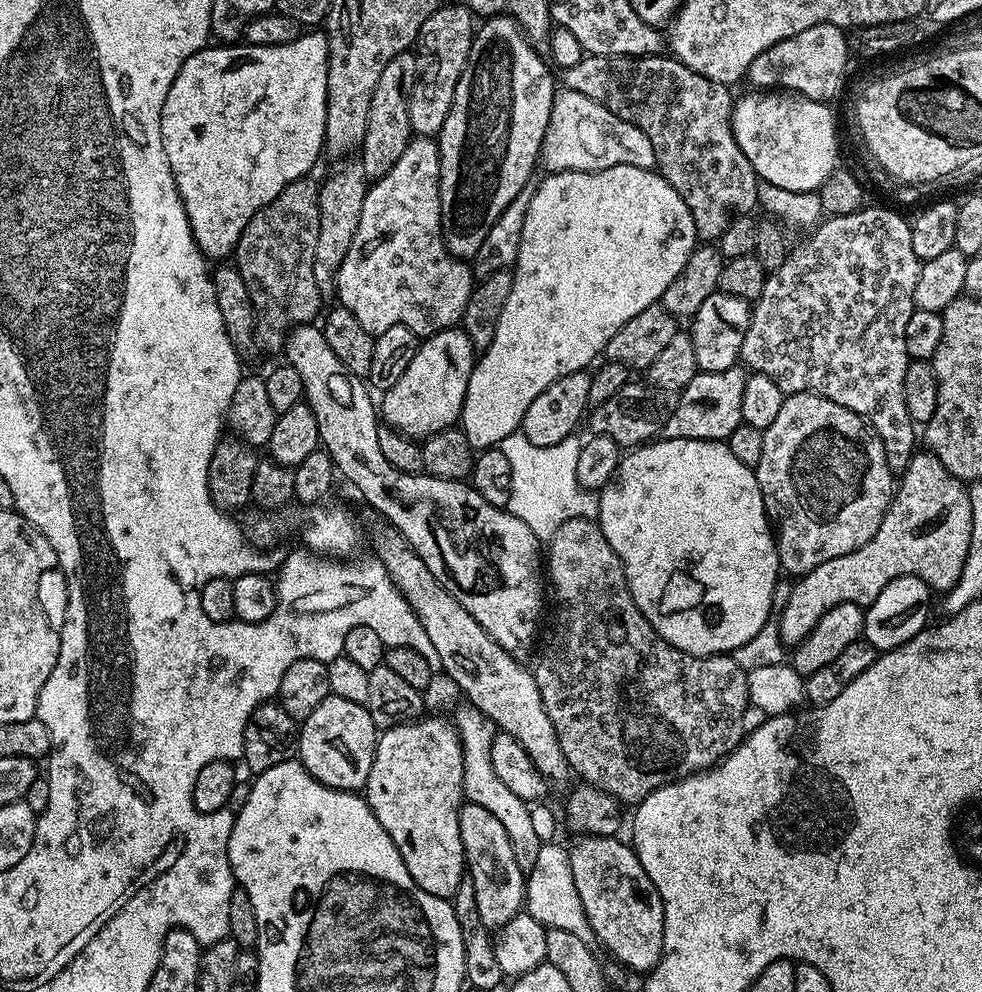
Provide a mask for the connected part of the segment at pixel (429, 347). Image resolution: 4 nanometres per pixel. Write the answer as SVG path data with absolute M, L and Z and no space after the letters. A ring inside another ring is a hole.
M463 327L447 328L427 337L410 358L406 374L394 386L383 389L384 401L378 404L383 423L413 438L427 438L453 427L464 408L473 363L474 349Z

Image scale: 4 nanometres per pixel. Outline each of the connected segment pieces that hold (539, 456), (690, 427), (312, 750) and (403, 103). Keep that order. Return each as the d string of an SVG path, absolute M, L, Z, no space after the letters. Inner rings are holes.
M518 431L498 445L502 454L510 458L512 471L507 511L526 522L541 542L551 540L558 528L572 518L584 516L588 520L596 520L600 515L599 495L578 482L578 450L582 443L578 437L576 434L567 436L554 446L534 446L534 442L524 437L523 431Z
M740 366L717 372L697 371L696 377L684 388L679 389L670 418L666 418L664 423L663 439L727 441L728 435L742 423L742 390L746 390L748 377L749 373Z
M329 694L300 724L298 759L318 782L343 792L356 792L370 778L377 739L378 729L364 705Z
M409 50L390 58L382 70L374 95L370 97L370 114L366 114L366 134L358 149L358 159L365 177L369 181L381 180L393 168L394 162L402 158L406 146L414 139L408 113L408 93L418 75L418 56Z

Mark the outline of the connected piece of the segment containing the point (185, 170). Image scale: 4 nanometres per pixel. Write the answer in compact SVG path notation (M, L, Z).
M308 30L294 42L286 42L278 46L258 46L247 42L237 42L227 46L205 46L195 52L178 70L174 78L174 86L170 86L170 94L166 94L166 102L162 106L162 146L166 150L166 158L170 162L170 170L174 174L174 182L178 186L178 194L184 203L186 218L190 222L190 230L194 234L196 244L205 257L212 262L224 262L235 253L238 238L242 238L242 230L246 230L246 222L262 210L290 182L309 175L316 164L316 159L324 152L324 131L326 130L326 106L328 105L328 38L323 31Z

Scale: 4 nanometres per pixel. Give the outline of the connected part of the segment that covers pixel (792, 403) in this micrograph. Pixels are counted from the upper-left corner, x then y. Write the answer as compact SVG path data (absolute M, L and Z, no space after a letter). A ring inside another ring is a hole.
M794 392L785 395L782 402L782 410L778 410L778 415L774 417L774 422L763 429L762 438L762 458L756 463L756 481L760 483L762 490L762 502L764 509L768 512L768 519L774 525L774 535L776 537L776 552L780 555L780 566L785 573L788 572L792 578L802 578L810 570L822 566L822 562L830 562L830 558L842 558L842 554L850 554L858 550L878 530L882 518L886 514L889 504L894 495L894 473L888 468L888 459L884 453L884 443L881 442L872 425L864 417L846 410L846 406L838 406L828 396L816 396L813 392Z

